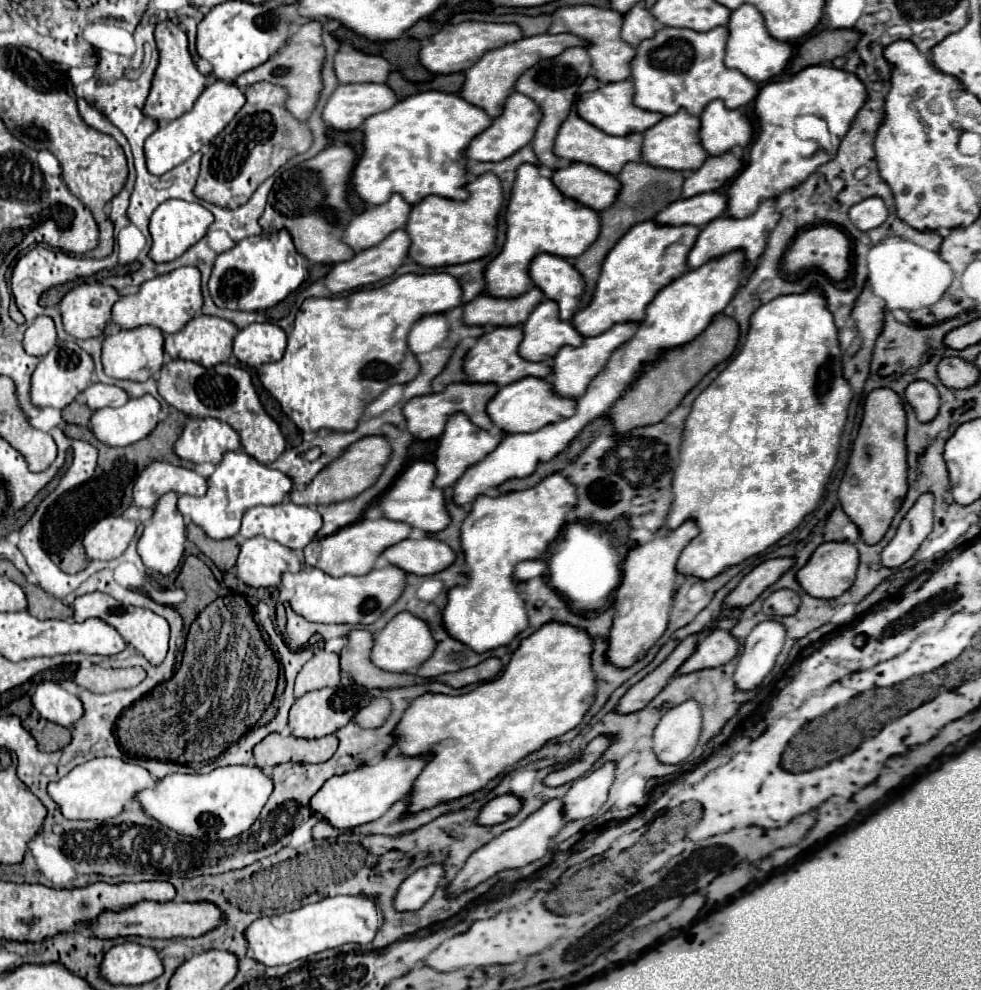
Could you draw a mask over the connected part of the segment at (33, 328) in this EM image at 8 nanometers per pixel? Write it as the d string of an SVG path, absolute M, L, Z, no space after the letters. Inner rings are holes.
M39 316L25 332L23 348L31 356L45 356L57 344L55 322L49 316Z

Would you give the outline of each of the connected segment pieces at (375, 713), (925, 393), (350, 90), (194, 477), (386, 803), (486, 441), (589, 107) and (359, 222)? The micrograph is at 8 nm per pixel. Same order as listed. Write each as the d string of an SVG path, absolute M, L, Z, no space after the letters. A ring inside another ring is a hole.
M381 696L371 700L365 708L361 708L353 718L353 722L359 724L361 728L379 728L389 714L391 714L391 702Z
M925 380L911 382L907 386L905 396L907 396L909 404L915 408L917 420L929 422L929 420L933 420L933 416L937 416L937 412L939 412L939 394L937 394L933 384L929 384Z
M339 84L323 110L323 120L335 130L355 130L369 116L393 108L395 92L387 84Z
M153 462L135 480L133 500L135 500L135 506L153 508L165 492L203 496L205 480L207 478L199 476L195 470L173 466L169 462Z
M391 748L381 760L373 764L363 764L347 774L329 778L319 792L309 800L309 810L315 814L321 814L321 820L329 822L333 828L349 830L365 822L373 822L381 818L395 802L403 800L407 792L411 790L415 778L427 764L429 756L421 758L407 758L401 756L397 748Z
M455 412L445 426L445 432L441 436L439 448L437 448L437 458L435 458L435 466L437 466L437 478L435 478L435 486L439 488L447 488L453 486L461 474L467 470L467 466L479 462L481 458L485 458L489 452L493 452L493 448L497 448L497 444L501 442L501 438L505 436L505 432L501 430L499 434L491 434L485 432L483 428L477 428L469 416L465 416L463 412Z
M631 80L601 84L597 90L581 94L577 100L577 112L583 120L587 120L589 124L597 126L599 130L611 136L627 136L631 132L645 132L647 128L651 128L663 118L663 116L657 116L655 112L645 112L643 108L637 108L633 104L633 82Z
M393 194L385 204L371 206L355 216L343 232L343 242L355 252L377 246L391 232L405 228L405 220L409 220L409 208L411 204L403 196Z

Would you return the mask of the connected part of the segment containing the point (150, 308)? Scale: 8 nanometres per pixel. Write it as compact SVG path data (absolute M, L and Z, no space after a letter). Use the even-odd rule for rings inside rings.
M185 266L143 282L139 292L135 294L121 296L119 302L113 306L113 322L119 324L121 328L139 328L139 326L151 324L163 330L163 334L175 334L195 314L201 312L201 304L203 304L203 294L201 294L199 268Z

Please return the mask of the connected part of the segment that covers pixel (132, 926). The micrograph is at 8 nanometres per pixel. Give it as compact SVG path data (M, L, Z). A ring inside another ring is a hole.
M199 900L199 902L139 902L133 908L123 912L103 912L89 928L93 936L115 938L115 936L147 936L147 938L199 938L215 930L225 922L223 910L217 904Z

